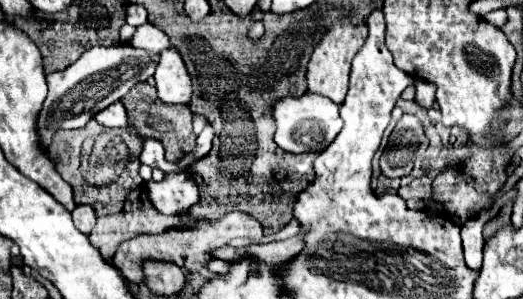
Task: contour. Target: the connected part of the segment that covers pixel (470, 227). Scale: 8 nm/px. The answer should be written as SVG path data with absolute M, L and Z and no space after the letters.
M492 209L482 211L478 217L468 219L462 225L462 245L468 267L482 267L482 247L484 247L484 225L492 225Z

